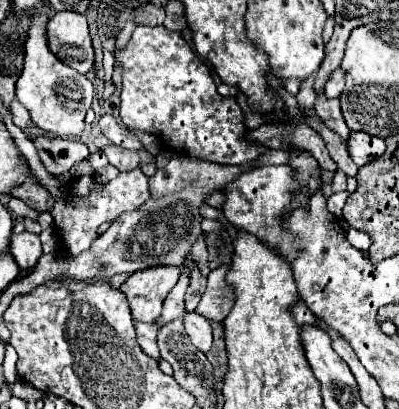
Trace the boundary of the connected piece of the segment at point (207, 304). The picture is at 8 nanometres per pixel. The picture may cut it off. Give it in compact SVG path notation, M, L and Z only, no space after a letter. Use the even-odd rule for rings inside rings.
M221 265L209 273L207 289L195 309L195 313L205 317L207 321L221 323L227 317L227 311L231 311L233 291L231 287L225 285L225 273L227 273L227 265Z

